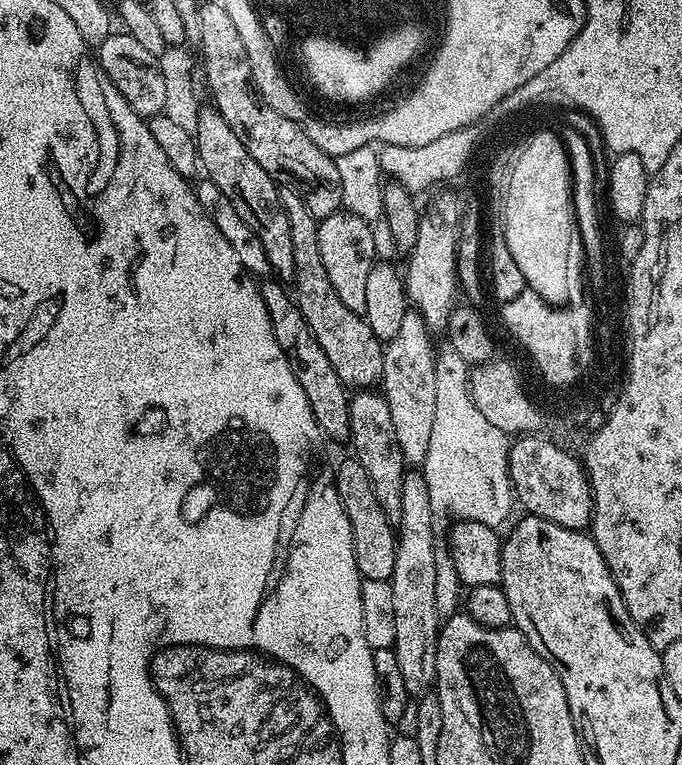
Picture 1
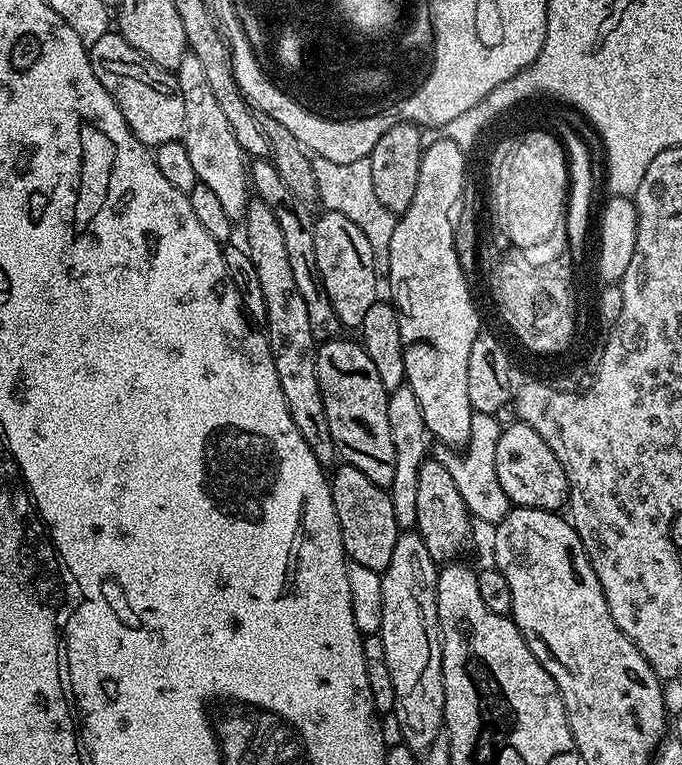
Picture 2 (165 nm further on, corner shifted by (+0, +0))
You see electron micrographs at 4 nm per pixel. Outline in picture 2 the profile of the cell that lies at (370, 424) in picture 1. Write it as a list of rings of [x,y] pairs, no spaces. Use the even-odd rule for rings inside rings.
[[[344,339],[323,341],[316,350],[318,386],[326,406],[326,422],[330,422],[330,438],[334,438],[343,463],[362,470],[370,482],[388,490],[394,482],[396,461],[394,438],[390,438],[389,393],[382,386],[382,378],[378,378],[378,369],[370,362],[363,343]]]

